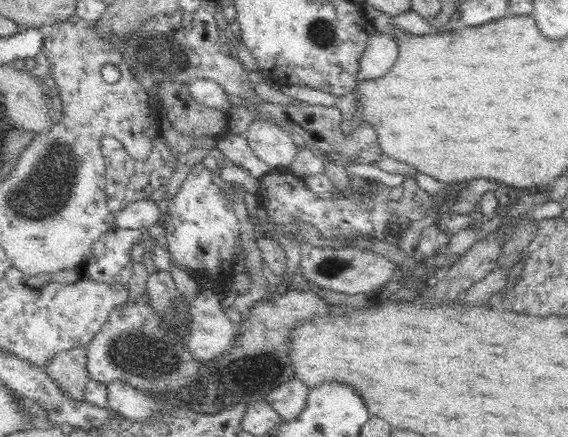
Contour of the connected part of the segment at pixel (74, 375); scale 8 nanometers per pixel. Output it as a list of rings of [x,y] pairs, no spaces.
[[[76,347],[56,355],[56,358],[50,359],[46,372],[65,395],[76,401],[85,401],[85,386],[90,380],[86,348]]]

